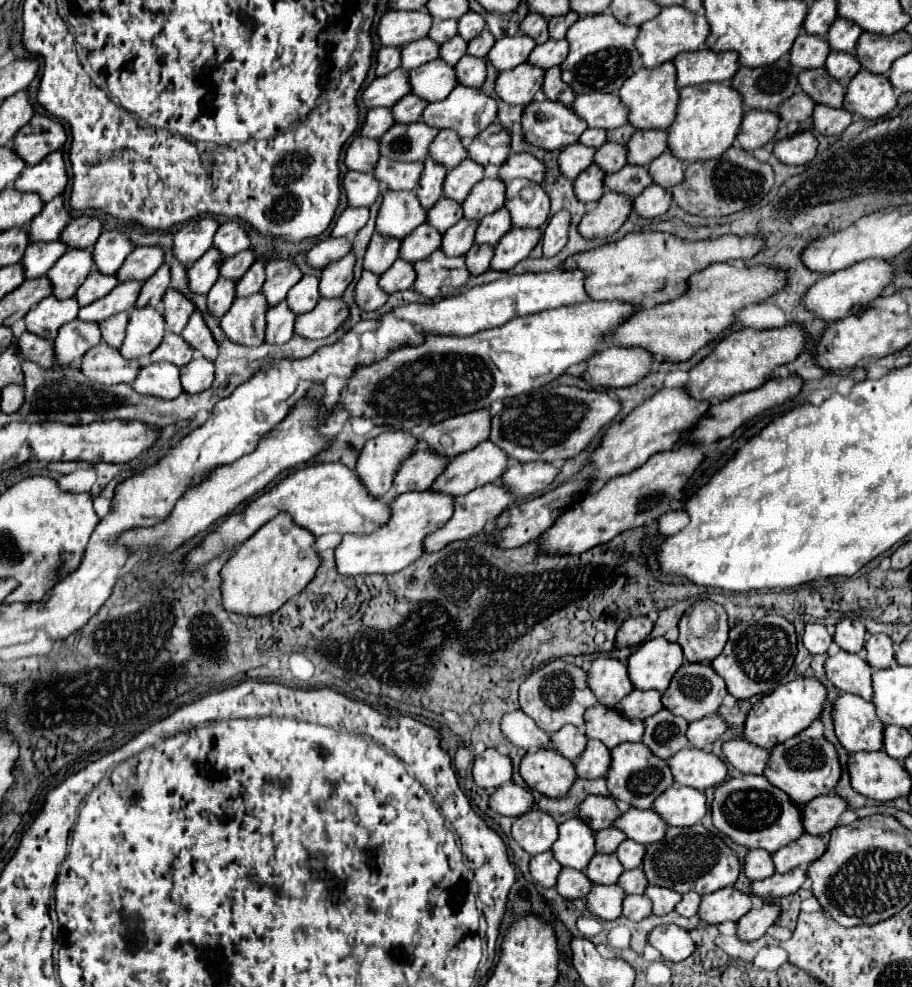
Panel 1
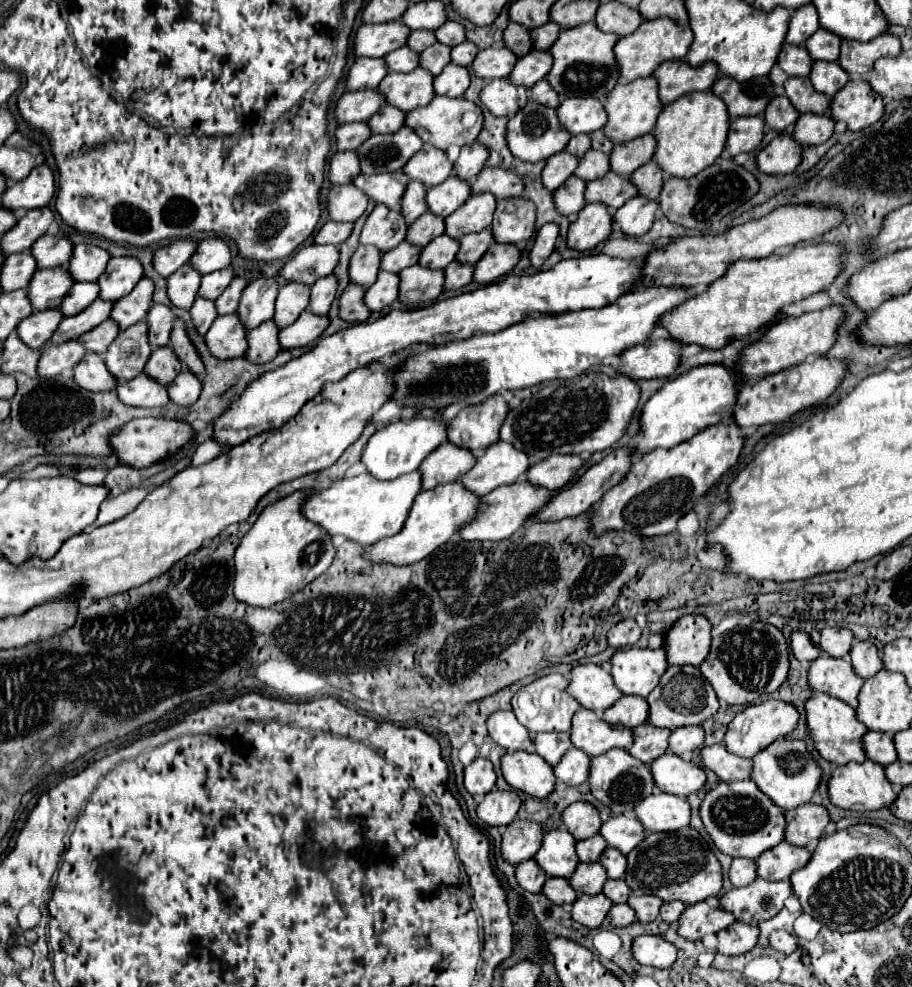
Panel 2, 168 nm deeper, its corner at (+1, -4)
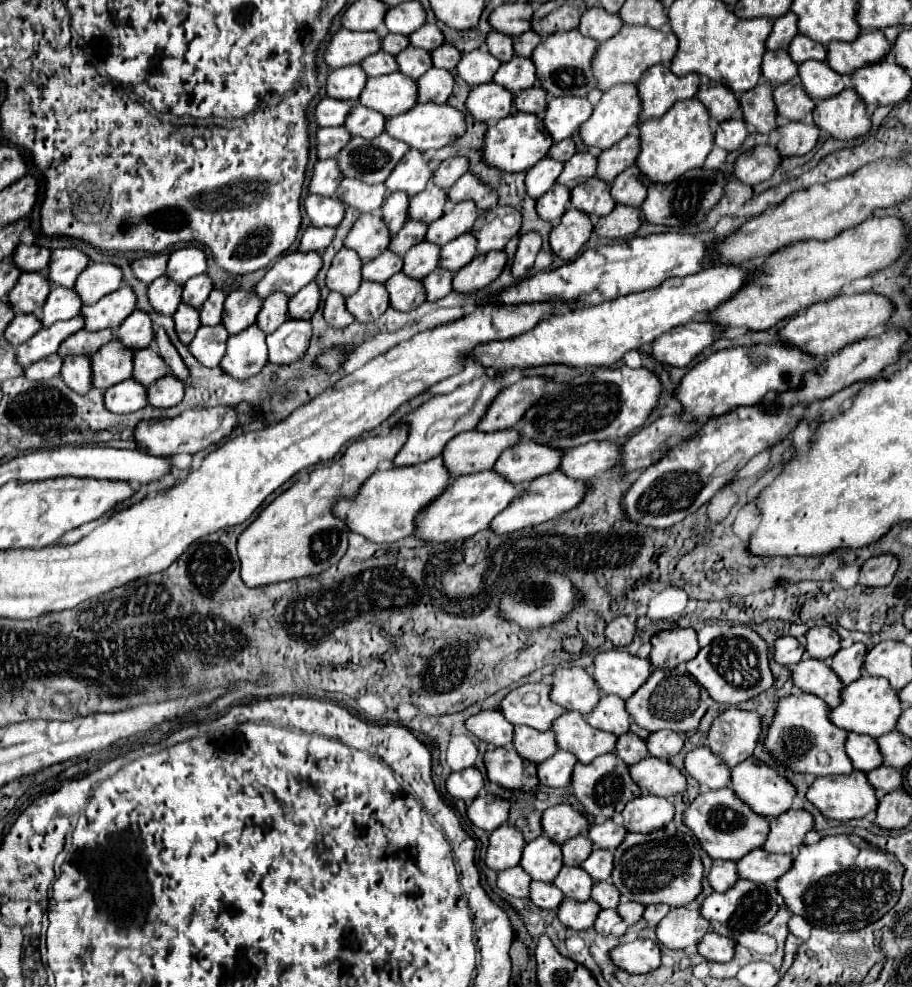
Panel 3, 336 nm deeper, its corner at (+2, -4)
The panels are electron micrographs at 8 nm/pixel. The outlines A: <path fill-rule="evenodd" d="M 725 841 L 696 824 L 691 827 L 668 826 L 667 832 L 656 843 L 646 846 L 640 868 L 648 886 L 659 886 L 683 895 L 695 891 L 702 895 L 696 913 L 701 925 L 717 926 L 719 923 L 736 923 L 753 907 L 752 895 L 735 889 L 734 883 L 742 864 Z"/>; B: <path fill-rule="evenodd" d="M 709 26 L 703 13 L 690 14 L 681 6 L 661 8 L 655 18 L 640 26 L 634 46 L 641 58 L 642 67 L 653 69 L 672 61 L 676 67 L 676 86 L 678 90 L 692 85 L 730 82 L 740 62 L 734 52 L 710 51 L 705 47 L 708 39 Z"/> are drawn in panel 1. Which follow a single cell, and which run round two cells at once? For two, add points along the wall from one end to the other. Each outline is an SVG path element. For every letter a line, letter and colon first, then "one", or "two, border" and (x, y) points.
A: two, border (733, 886), (724, 886), (702, 896)
B: two, border (704, 47), (692, 51), (682, 51), (672, 61)

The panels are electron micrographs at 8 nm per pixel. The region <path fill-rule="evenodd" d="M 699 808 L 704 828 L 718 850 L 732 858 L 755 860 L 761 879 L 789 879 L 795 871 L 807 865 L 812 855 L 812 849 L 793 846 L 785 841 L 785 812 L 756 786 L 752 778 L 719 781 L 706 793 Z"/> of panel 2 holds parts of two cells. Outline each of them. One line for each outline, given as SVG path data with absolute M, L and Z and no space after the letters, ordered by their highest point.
M752 778L719 781L706 793L699 808L700 818L711 840L719 851L732 858L758 859L762 853L785 840L785 812L756 786Z
M784 840L755 859L758 877L767 881L789 879L795 871L807 865L811 855L812 849L793 846Z

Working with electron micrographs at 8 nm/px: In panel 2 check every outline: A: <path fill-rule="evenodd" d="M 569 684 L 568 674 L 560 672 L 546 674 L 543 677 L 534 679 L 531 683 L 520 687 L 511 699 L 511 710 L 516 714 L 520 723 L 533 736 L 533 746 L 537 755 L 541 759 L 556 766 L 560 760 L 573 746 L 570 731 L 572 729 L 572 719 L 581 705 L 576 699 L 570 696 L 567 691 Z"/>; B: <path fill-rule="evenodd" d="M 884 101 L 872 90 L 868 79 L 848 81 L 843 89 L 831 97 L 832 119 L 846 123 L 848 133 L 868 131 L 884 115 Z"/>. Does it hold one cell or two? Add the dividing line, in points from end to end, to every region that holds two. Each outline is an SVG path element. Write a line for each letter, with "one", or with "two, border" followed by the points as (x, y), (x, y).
A: two, border (569, 732), (543, 731), (533, 736)
B: one

